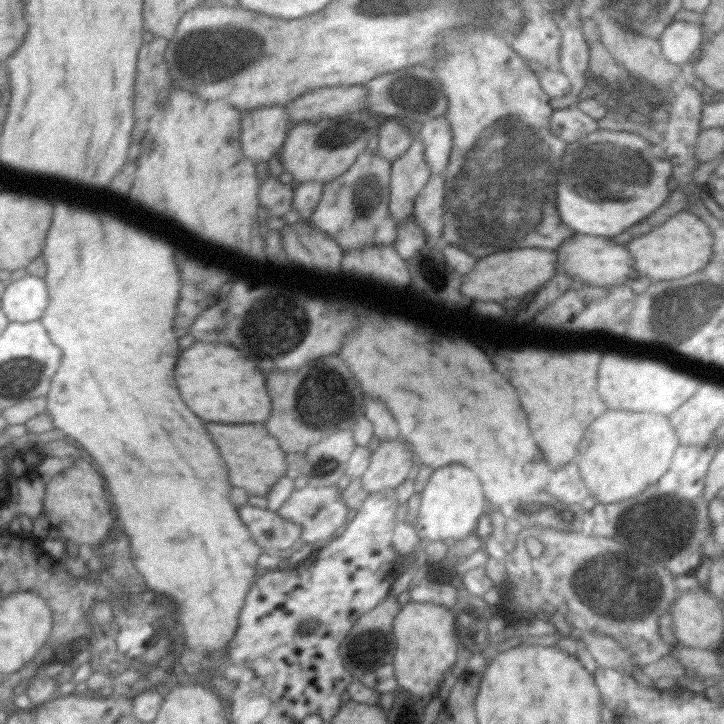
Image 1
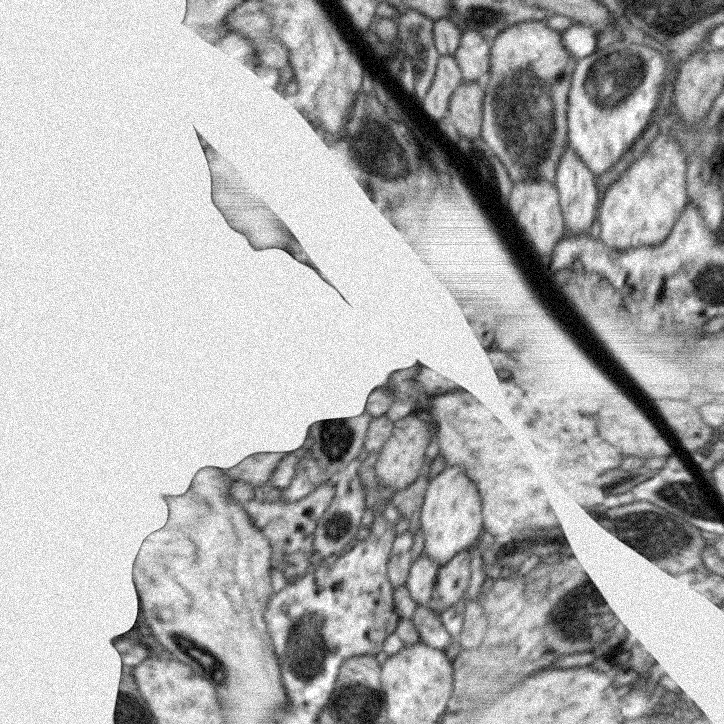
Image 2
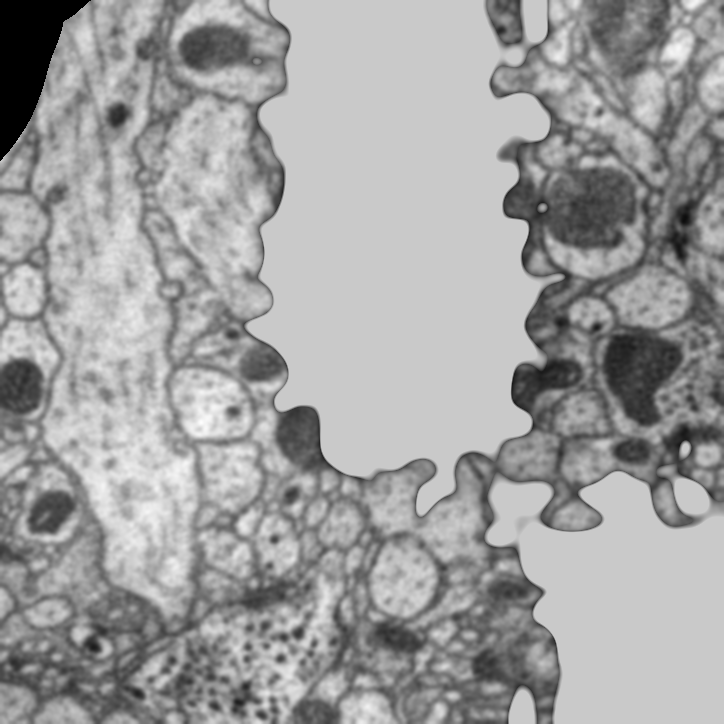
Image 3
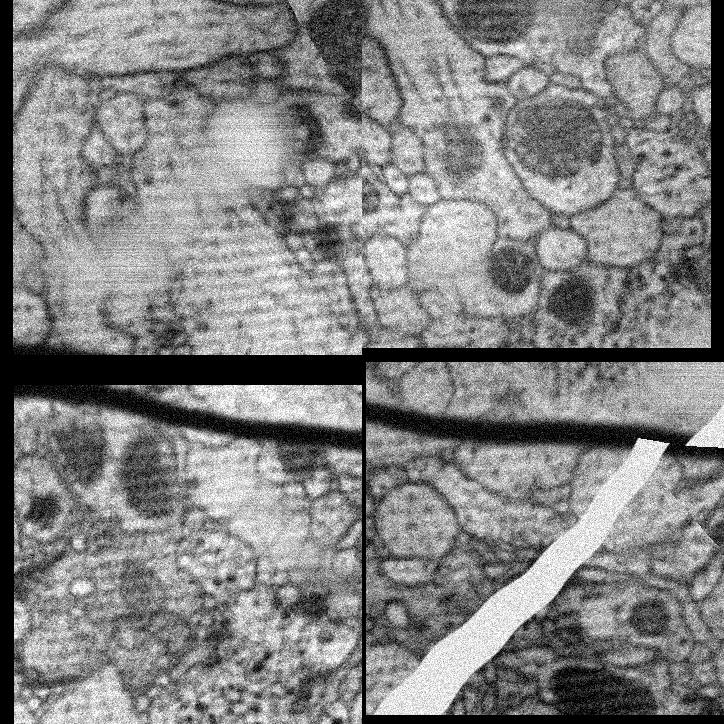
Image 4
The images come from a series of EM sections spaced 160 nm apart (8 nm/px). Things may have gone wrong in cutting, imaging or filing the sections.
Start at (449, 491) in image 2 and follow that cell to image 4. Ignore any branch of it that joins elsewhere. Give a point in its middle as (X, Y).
(413, 520)

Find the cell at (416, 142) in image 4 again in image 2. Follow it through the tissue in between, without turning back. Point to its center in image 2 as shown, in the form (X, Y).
(466, 112)

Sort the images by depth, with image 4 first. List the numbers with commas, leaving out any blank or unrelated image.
4, 3, 1, 2

